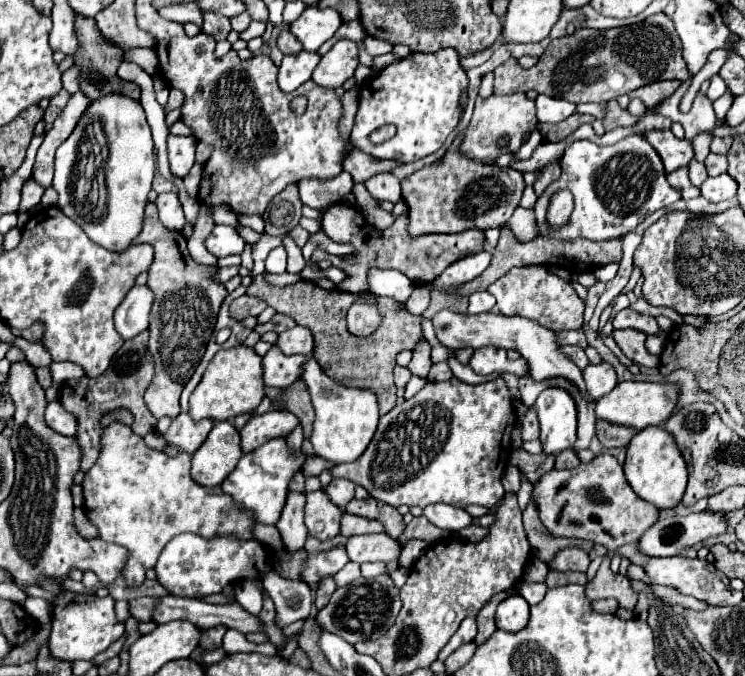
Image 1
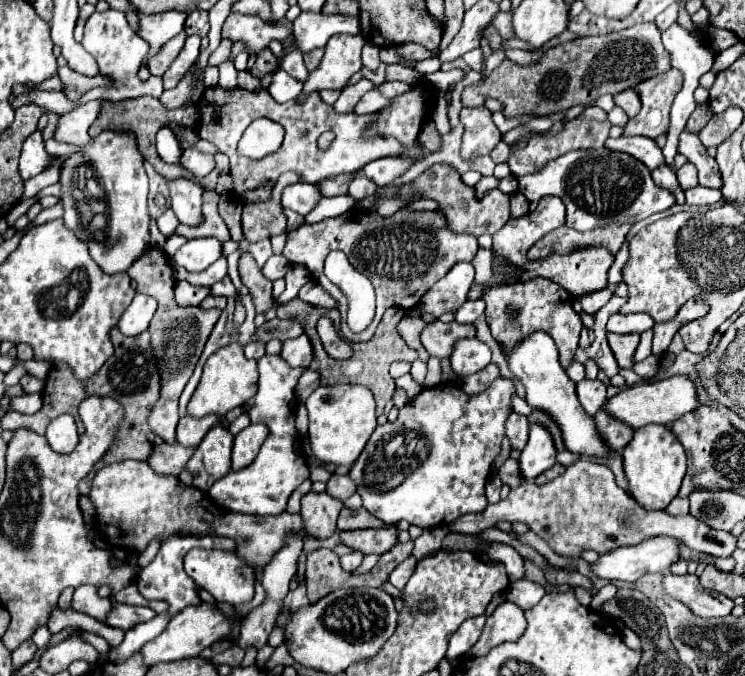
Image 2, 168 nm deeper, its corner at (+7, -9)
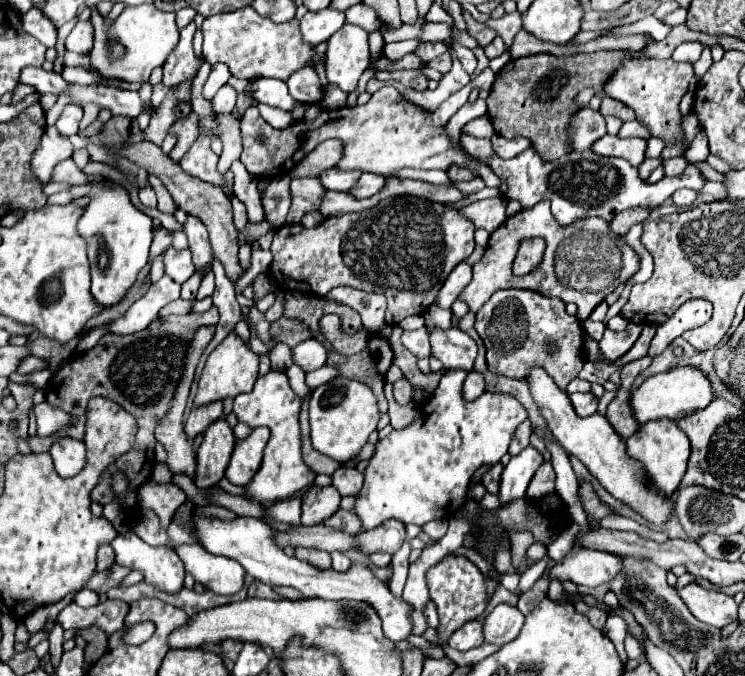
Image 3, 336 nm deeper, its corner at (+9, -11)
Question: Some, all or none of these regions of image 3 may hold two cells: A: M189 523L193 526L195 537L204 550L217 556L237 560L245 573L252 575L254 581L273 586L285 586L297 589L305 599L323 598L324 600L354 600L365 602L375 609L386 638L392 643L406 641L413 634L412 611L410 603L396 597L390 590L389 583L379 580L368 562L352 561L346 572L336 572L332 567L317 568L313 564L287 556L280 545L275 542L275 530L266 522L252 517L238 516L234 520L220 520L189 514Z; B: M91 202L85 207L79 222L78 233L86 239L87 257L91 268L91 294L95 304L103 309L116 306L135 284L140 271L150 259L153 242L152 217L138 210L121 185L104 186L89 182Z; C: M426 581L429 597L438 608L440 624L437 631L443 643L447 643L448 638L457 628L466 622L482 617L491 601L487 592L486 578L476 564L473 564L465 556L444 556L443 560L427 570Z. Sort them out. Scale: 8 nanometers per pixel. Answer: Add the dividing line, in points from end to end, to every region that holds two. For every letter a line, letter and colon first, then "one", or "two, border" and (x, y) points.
A: one
B: one
C: one

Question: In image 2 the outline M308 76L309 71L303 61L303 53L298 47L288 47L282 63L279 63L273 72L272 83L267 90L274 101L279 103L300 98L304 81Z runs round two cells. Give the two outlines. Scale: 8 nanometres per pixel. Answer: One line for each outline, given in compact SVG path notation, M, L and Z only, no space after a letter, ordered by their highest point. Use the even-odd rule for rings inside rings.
M288 47L287 52L283 55L282 63L278 64L278 68L282 68L290 76L304 83L309 76L309 71L303 61L303 53L298 47Z
M276 68L273 72L272 83L268 86L271 97L279 103L288 102L300 98L304 83L290 76L282 68Z

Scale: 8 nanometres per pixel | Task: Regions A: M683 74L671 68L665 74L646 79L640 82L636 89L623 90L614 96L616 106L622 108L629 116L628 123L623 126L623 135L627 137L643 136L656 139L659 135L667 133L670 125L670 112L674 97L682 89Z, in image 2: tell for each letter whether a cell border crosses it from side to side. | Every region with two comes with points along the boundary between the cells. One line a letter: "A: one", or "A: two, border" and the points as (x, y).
A: two, border (636, 89), (641, 105), (637, 113), (629, 119)

